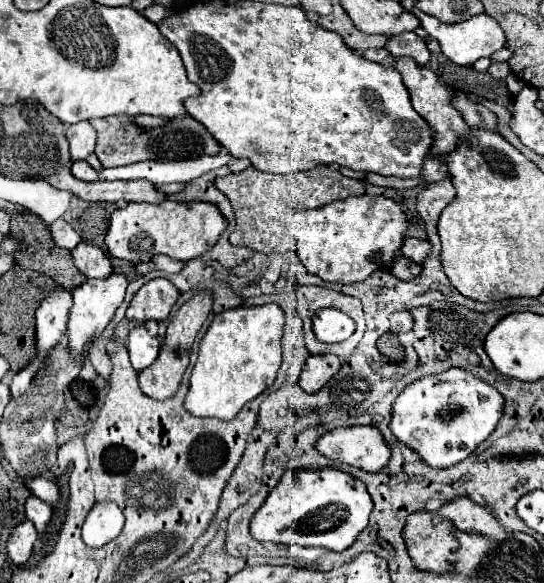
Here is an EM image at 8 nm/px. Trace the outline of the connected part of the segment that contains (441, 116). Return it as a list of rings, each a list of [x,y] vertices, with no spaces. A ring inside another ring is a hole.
[[[394,58],[390,66],[402,74],[402,80],[404,80],[406,88],[410,90],[410,100],[412,100],[414,110],[418,114],[422,114],[428,120],[428,124],[432,126],[432,130],[436,132],[432,154],[448,154],[448,152],[452,152],[458,146],[460,138],[470,134],[470,126],[466,124],[466,120],[462,120],[462,114],[452,104],[454,90],[448,88],[446,84],[442,84],[438,80],[438,76],[430,68],[424,68],[424,66],[416,64],[416,60],[410,60],[410,58]]]

